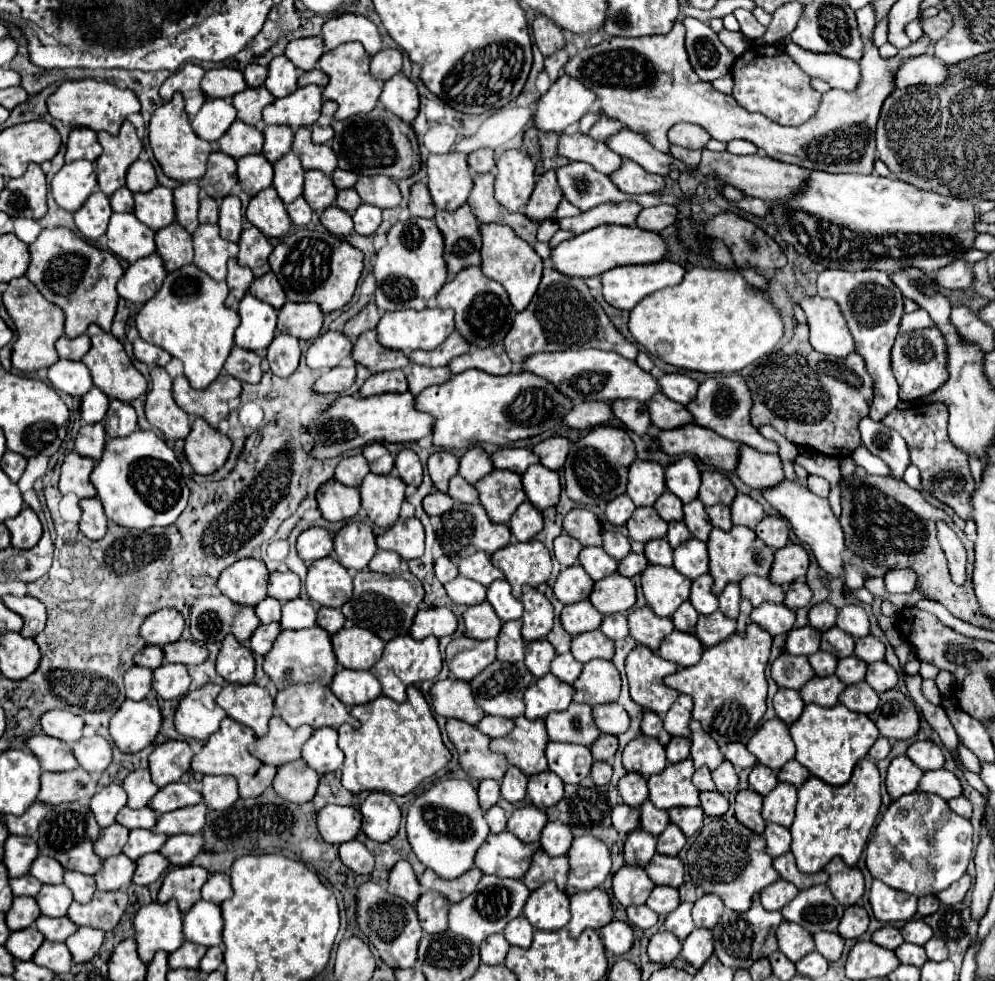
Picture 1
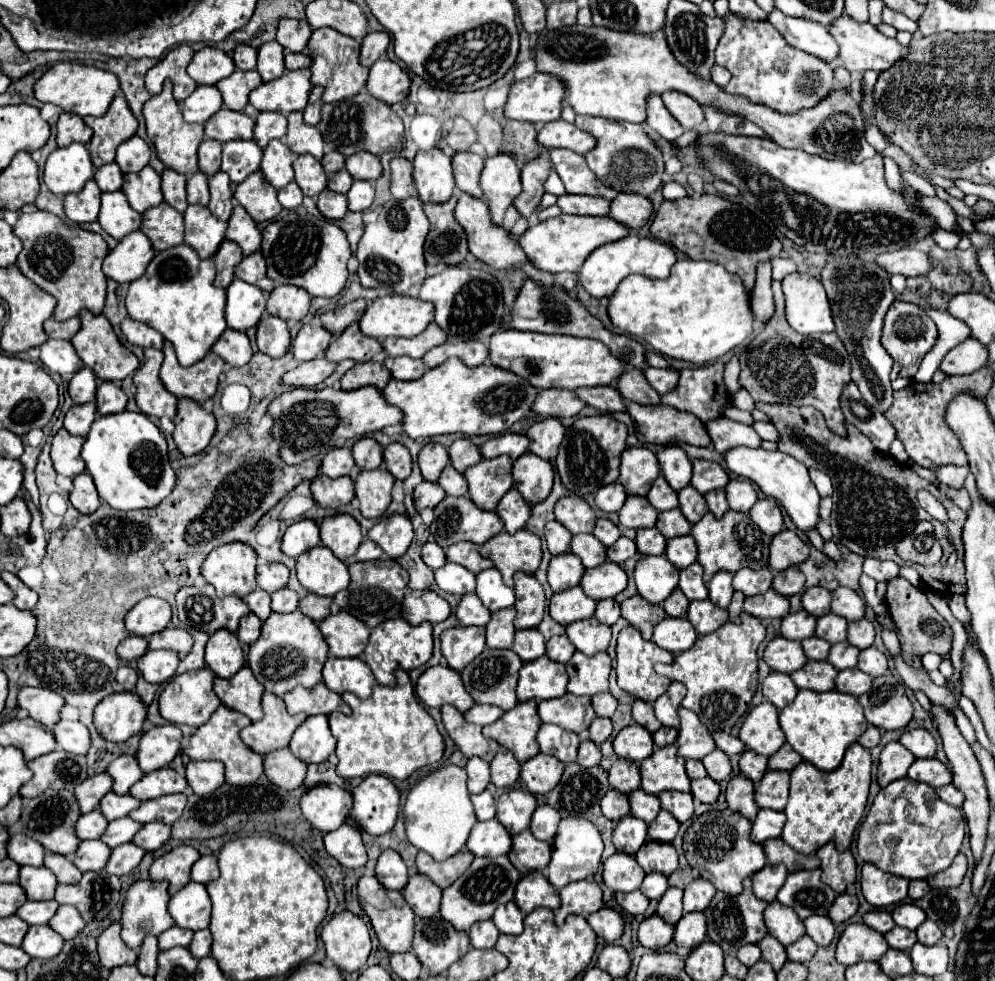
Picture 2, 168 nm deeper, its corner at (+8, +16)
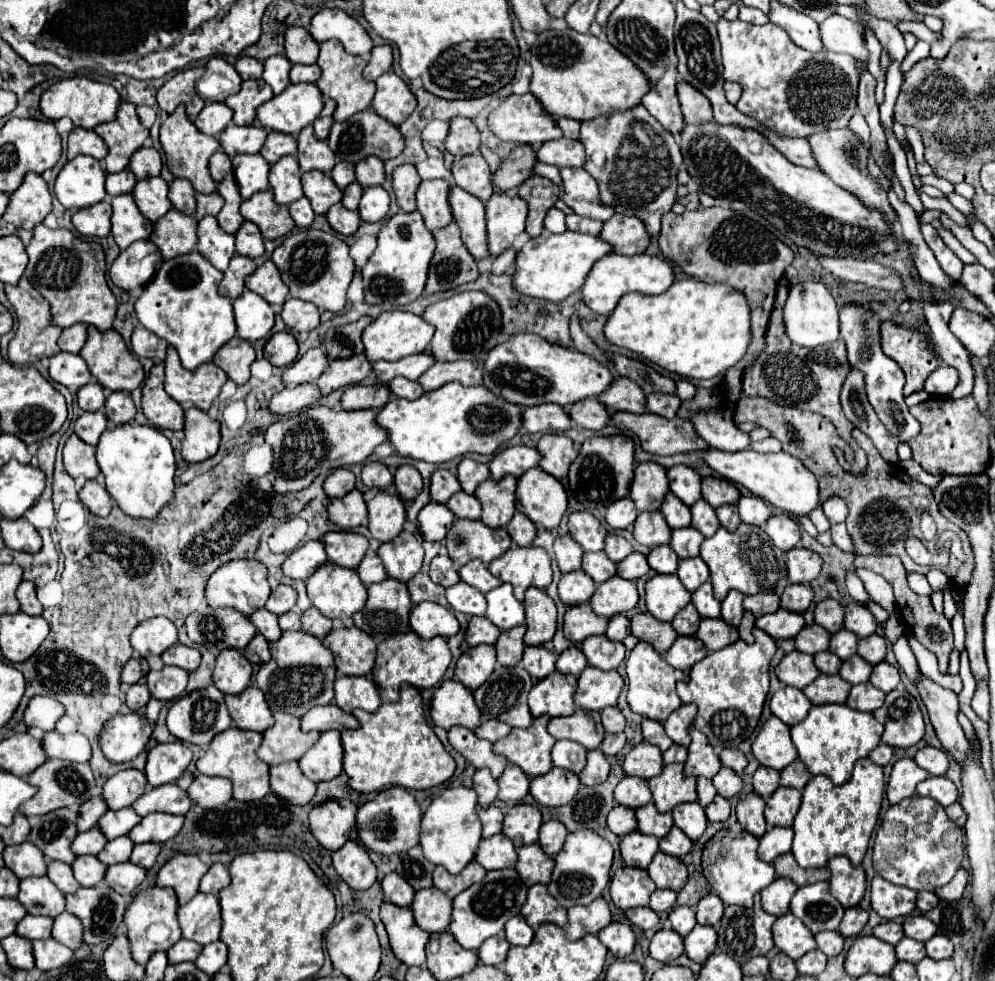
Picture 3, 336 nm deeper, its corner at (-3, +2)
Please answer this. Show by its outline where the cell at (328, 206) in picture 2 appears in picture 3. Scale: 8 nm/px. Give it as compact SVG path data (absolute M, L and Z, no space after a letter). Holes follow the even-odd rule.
M334 204L328 214L326 214L332 230L336 234L342 234L342 236L350 236L358 230L358 224L360 224L360 216L358 212L352 212L348 208L344 208L342 204Z

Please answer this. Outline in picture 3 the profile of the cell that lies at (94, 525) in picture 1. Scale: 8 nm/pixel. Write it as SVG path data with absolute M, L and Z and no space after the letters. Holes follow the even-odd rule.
M88 480L84 484L84 488L80 490L80 500L84 506L90 508L92 514L98 514L98 516L108 516L114 504L104 484L100 484L98 480Z

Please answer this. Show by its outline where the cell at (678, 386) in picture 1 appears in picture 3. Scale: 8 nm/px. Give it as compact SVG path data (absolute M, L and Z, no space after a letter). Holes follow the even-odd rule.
M650 394L646 396L646 410L662 418L674 418L680 408L680 398L676 394Z

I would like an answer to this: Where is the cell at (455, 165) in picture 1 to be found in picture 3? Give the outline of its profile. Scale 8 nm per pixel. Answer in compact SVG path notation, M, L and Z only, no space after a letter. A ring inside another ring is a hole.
M424 180L418 188L418 212L430 232L444 228L452 222L448 206L450 184L446 180Z

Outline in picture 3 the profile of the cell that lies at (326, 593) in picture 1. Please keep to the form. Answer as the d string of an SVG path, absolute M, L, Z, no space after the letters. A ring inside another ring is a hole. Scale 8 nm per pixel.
M332 562L322 564L308 580L306 580L306 588L308 588L308 598L312 600L312 604L326 616L326 618L340 618L340 616L352 616L358 610L362 610L362 606L366 604L366 586L360 582L356 570L348 570L348 568L340 568Z

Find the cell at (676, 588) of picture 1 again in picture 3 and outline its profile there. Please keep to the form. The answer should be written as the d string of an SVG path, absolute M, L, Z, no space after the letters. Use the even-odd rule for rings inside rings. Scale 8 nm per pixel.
M656 574L646 582L646 606L648 612L662 620L670 622L686 604L690 602L690 592L682 586L678 576Z

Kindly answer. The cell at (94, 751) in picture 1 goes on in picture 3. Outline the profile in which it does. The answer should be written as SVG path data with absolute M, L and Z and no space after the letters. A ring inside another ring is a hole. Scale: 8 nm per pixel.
M56 730L46 732L42 738L42 746L48 758L62 758L70 762L88 762L90 760L88 738L80 732L74 732L74 734L60 734Z

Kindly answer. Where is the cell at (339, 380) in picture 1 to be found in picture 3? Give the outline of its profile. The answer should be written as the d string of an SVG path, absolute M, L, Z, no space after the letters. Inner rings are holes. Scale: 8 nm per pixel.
M302 384L294 388L284 388L282 392L274 394L268 402L268 410L276 416L288 416L294 412L300 412L308 408L310 404L318 402L322 398L318 386L314 384Z

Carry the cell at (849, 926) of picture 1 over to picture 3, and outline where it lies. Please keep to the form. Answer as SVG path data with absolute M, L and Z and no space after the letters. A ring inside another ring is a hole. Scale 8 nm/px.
M860 906L848 908L844 912L844 918L840 922L840 934L842 936L856 936L868 922L868 912L862 910Z

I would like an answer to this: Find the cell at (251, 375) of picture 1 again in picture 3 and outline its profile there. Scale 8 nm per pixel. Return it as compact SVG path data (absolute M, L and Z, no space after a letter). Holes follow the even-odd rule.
M234 336L218 350L214 362L226 372L230 380L236 384L246 384L250 380L250 364L254 362L254 348L250 342Z

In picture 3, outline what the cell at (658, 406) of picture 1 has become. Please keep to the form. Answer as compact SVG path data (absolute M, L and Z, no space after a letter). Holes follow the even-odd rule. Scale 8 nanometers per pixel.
M616 376L614 384L610 384L608 390L602 392L602 396L598 396L598 400L612 412L616 410L634 414L646 412L646 396L642 388L638 388L636 382L630 382L630 378L624 376Z

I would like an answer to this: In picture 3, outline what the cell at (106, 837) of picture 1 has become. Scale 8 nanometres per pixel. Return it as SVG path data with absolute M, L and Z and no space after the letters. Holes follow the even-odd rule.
M94 826L88 832L80 832L74 842L72 842L72 850L76 856L84 856L84 854L98 854L104 846L106 846L106 838L100 832L98 826Z

